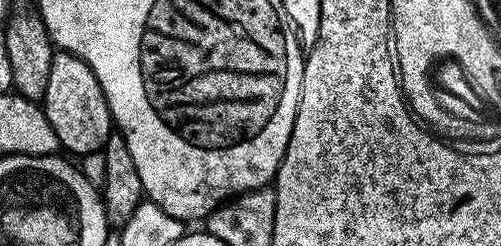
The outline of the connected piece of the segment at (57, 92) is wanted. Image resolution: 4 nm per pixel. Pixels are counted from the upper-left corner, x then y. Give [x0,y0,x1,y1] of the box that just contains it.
[44,50,112,158]

